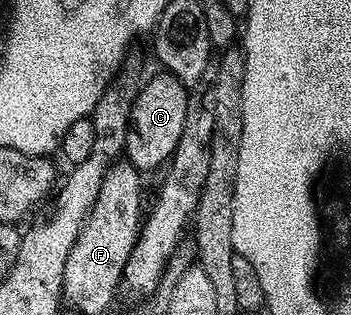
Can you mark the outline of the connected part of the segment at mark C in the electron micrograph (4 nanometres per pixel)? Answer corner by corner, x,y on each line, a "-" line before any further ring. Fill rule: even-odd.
151,74
147,78
130,111
132,133
126,136
124,155
142,173
147,173
146,171
152,170
153,167
161,168
173,156
180,137
188,129
186,106
190,97
187,84
181,83
175,75
161,74
154,76

